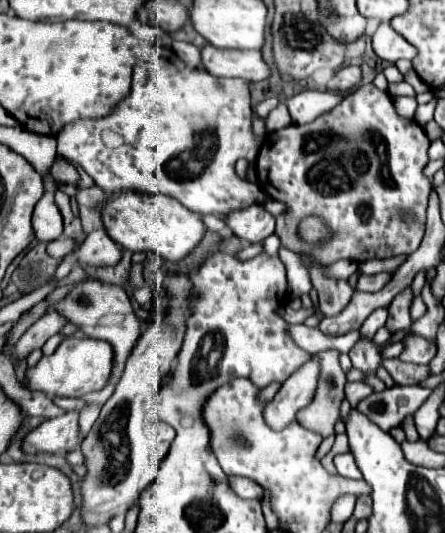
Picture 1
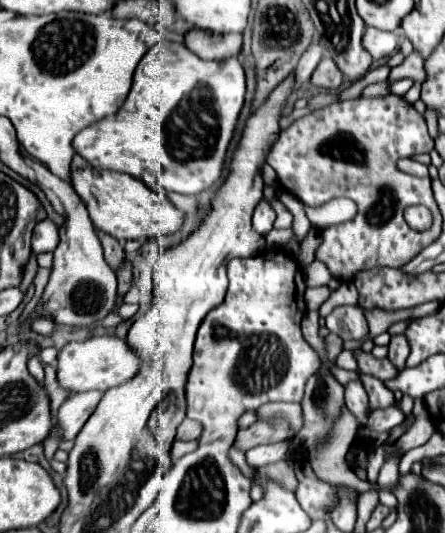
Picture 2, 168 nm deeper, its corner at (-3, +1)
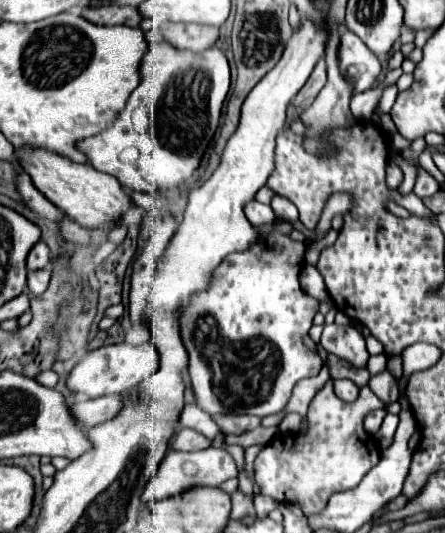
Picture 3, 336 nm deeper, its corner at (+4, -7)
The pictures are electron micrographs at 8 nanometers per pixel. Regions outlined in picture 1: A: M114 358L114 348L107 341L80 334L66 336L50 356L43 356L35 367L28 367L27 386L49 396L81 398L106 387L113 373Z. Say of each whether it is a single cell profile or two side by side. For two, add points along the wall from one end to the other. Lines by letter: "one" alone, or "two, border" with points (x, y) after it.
A: one

